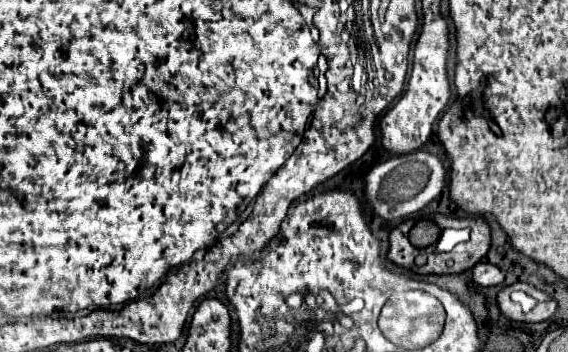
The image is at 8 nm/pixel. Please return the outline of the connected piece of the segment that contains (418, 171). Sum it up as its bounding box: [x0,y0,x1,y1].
[365,150,445,222]

